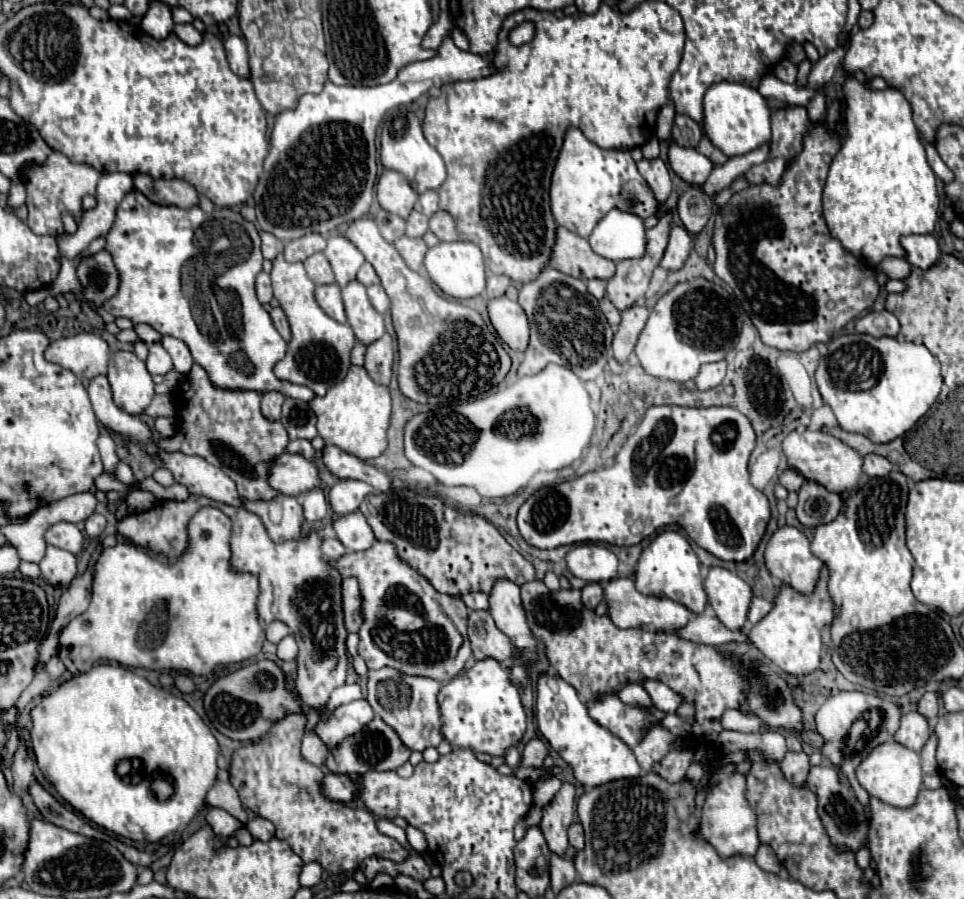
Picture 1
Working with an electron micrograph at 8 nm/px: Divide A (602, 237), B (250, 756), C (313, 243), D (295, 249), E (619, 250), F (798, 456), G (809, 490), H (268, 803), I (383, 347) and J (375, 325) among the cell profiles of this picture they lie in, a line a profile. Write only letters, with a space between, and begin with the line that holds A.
A E
B H
C D
F
G
I
J

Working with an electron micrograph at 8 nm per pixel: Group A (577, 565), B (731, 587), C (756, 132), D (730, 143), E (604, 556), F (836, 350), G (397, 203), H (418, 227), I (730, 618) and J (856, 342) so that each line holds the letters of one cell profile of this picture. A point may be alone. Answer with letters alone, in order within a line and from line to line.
A E
B I
C D
F J
G
H

